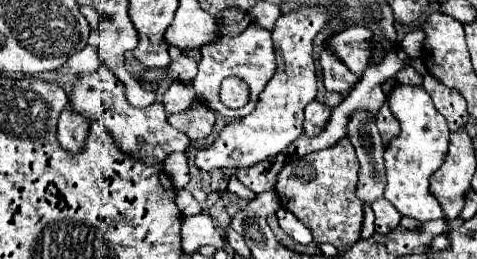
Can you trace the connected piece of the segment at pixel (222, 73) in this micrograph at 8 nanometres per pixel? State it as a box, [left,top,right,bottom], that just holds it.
[193,22,277,118]

